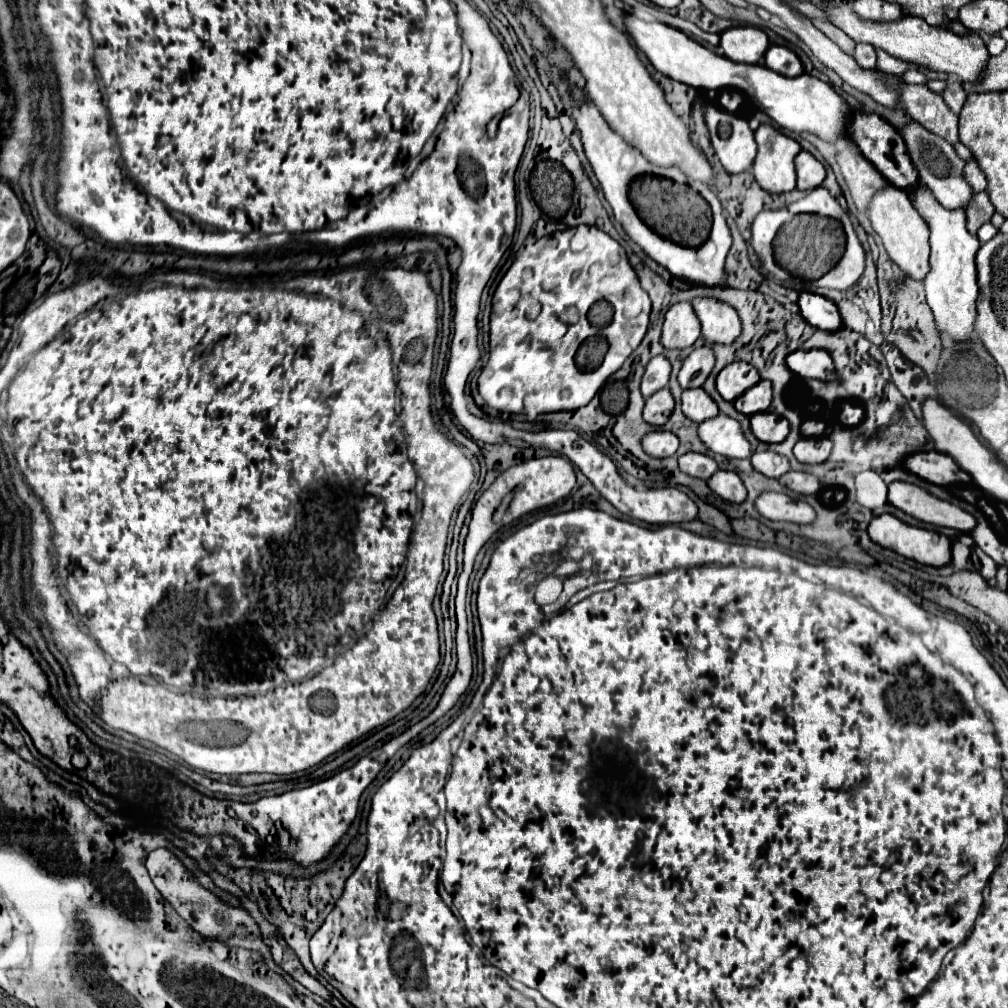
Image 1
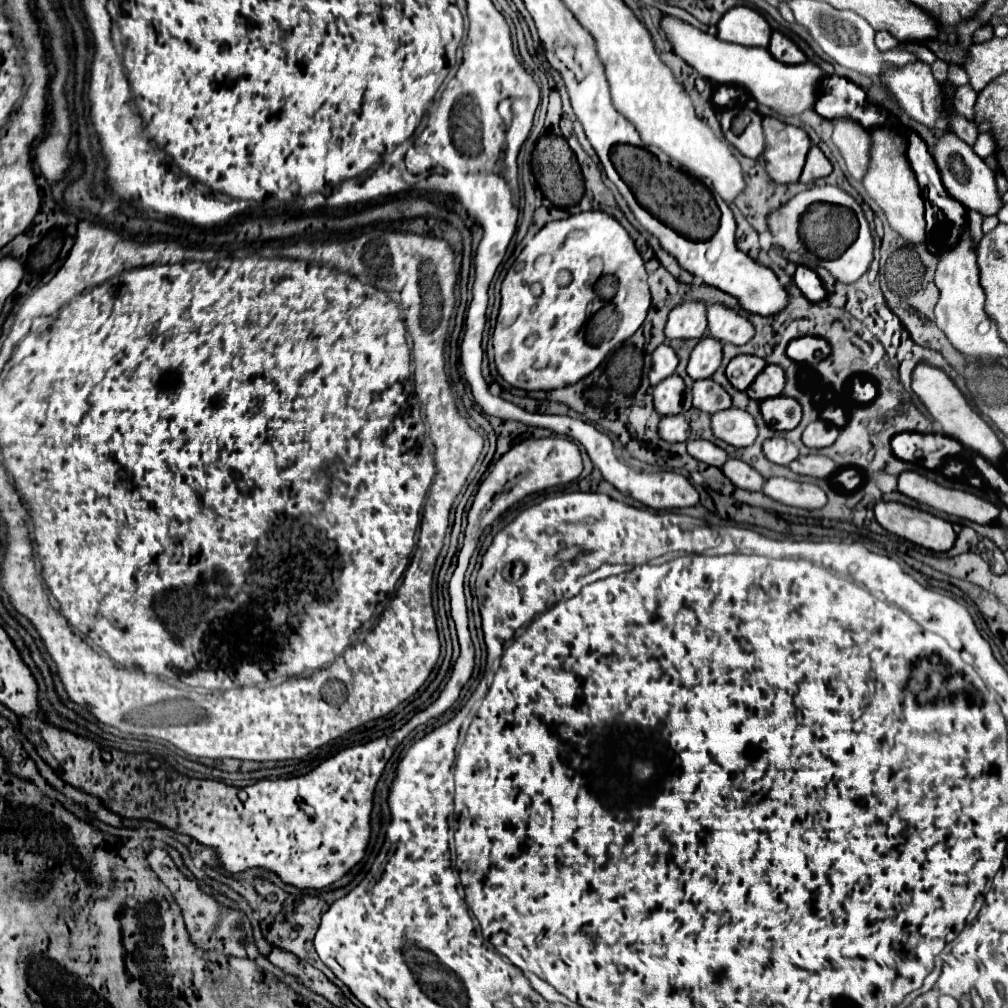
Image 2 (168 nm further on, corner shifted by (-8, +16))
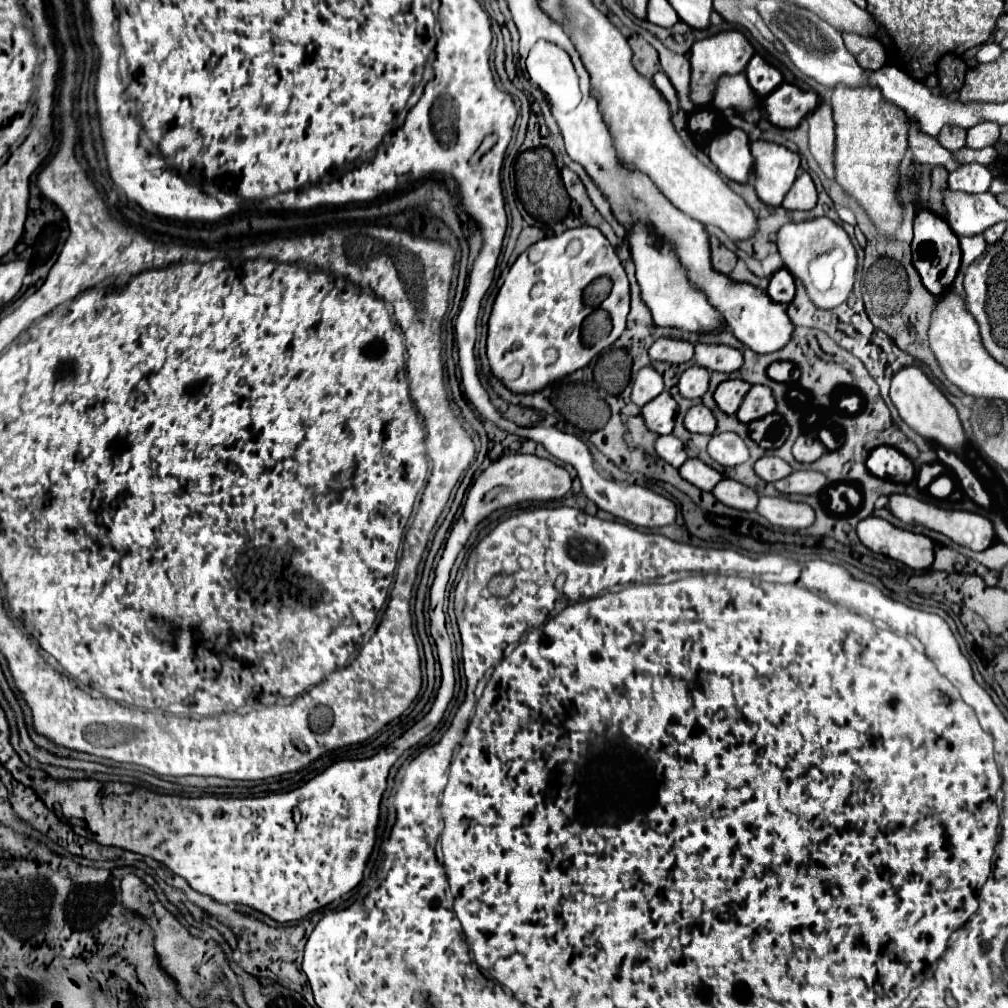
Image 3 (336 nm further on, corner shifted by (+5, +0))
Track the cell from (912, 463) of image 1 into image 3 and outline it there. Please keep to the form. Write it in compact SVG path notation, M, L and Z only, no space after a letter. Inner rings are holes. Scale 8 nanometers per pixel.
M877 446L867 458L867 470L877 478L899 484L909 484L915 476L913 462L903 452L891 446Z

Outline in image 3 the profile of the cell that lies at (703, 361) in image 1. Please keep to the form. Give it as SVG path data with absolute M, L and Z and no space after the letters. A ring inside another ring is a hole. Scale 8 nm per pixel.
M691 366L683 372L679 380L679 392L683 398L697 400L701 398L709 388L709 372L699 366Z

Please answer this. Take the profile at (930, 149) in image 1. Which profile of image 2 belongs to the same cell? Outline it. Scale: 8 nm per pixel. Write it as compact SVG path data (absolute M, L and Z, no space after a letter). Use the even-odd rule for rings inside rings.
M946 130L934 150L932 150L932 156L934 156L934 162L940 170L940 176L942 176L942 184L944 188L948 190L948 194L958 200L964 208L968 210L978 210L982 212L984 216L990 216L990 214L996 214L1002 206L1000 202L1000 194L996 192L996 182L994 182L994 172L984 164L984 160L980 156L976 156L976 152L972 150L972 146L968 146L964 140L960 140L958 136L954 136L954 132Z

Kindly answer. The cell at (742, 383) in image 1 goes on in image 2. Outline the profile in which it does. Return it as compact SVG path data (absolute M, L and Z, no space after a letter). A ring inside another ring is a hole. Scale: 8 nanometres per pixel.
M740 354L734 356L726 368L726 376L730 380L730 384L738 390L746 390L754 378L764 370L766 362L758 356L750 356L750 354Z

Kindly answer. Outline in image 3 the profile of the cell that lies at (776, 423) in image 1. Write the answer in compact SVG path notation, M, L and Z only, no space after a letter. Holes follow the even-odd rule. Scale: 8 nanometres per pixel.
M773 412L761 420L749 424L751 438L765 450L777 450L789 436L789 426L781 414Z

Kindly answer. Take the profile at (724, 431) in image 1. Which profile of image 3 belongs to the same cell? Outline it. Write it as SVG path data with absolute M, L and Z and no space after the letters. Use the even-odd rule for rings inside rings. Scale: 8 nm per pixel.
M723 432L713 436L707 446L707 452L721 466L739 466L749 460L749 448L733 432Z

